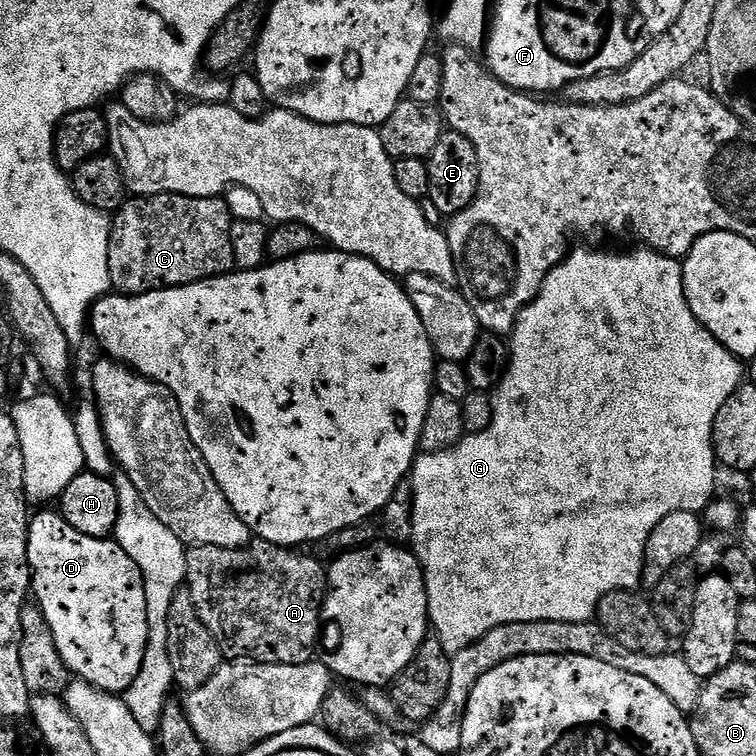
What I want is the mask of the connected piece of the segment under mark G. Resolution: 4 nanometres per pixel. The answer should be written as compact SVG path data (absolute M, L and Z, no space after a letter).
M643 246L637 247L637 252L632 252L629 256L615 256L612 252L591 252L588 248L580 248L569 251L564 261L556 267L546 278L542 290L537 294L536 299L532 300L522 310L522 314L516 320L516 326L510 333L510 359L508 361L508 372L500 379L499 386L494 390L492 396L492 409L494 418L490 426L481 432L473 432L465 435L463 440L443 454L424 454L419 457L417 463L413 464L410 473L410 483L412 486L412 542L411 551L416 554L416 561L424 571L424 581L426 582L426 598L428 599L428 619L435 635L442 642L442 646L449 654L455 654L466 650L474 642L478 642L490 630L498 626L506 626L510 622L586 622L596 616L596 608L600 604L601 597L608 592L631 592L641 587L644 578L644 555L646 554L646 542L650 534L654 534L654 526L666 518L666 514L678 514L679 512L703 513L714 499L712 491L716 488L716 468L718 461L716 451L712 445L712 431L714 430L714 418L718 418L718 410L738 390L740 385L745 383L745 365L714 334L710 334L694 318L690 306L686 302L684 293L684 269L679 259L670 256L661 256L658 252L653 252Z

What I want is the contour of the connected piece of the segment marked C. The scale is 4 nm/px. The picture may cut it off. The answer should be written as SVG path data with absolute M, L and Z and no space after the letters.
M158 194L125 199L124 205L111 221L108 233L108 265L112 288L126 296L141 296L163 288L181 288L187 284L212 280L216 276L229 275L236 268L233 223L228 201L220 196Z

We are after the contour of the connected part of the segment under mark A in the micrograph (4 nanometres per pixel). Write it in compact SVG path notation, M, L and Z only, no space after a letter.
M256 538L245 548L222 546L189 547L186 558L186 591L194 598L194 606L202 622L222 645L225 657L253 664L306 664L313 659L316 643L322 640L322 609L328 586L325 565L315 555L292 546L271 544Z

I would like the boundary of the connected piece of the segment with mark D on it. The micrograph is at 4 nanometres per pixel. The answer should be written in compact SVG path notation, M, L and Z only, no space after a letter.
M48 510L37 511L40 513L38 513L37 516L35 513L35 515L31 517L30 523L28 525L28 565L30 565L30 567L32 568L31 591L34 593L35 599L38 601L41 610L44 612L46 622L50 622L50 630L54 630L54 642L58 642L58 650L62 654L62 662L66 662L66 666L68 667L69 673L71 673L73 677L85 680L88 683L92 684L94 687L101 688L101 690L106 692L111 692L115 694L127 693L128 688L134 682L134 678L138 678L138 674L142 670L142 666L144 665L144 659L146 658L146 646L148 645L148 611L146 610L146 590L144 589L144 579L142 578L142 574L138 570L138 566L134 562L134 558L130 558L130 554L126 554L126 550L122 550L122 546L120 544L117 544L115 539L100 539L98 537L87 537L86 534L82 534L78 530L74 529L74 527L70 526L69 522L66 522L63 519L59 511L44 511Z

